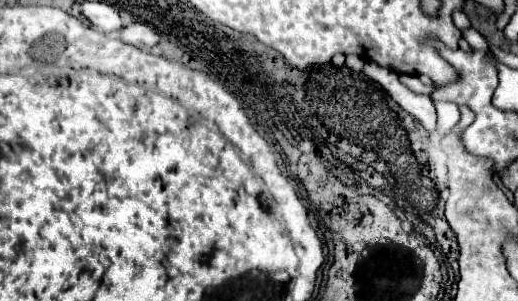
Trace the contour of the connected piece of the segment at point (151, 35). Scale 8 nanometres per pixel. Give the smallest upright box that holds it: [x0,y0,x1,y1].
[119,23,161,47]

